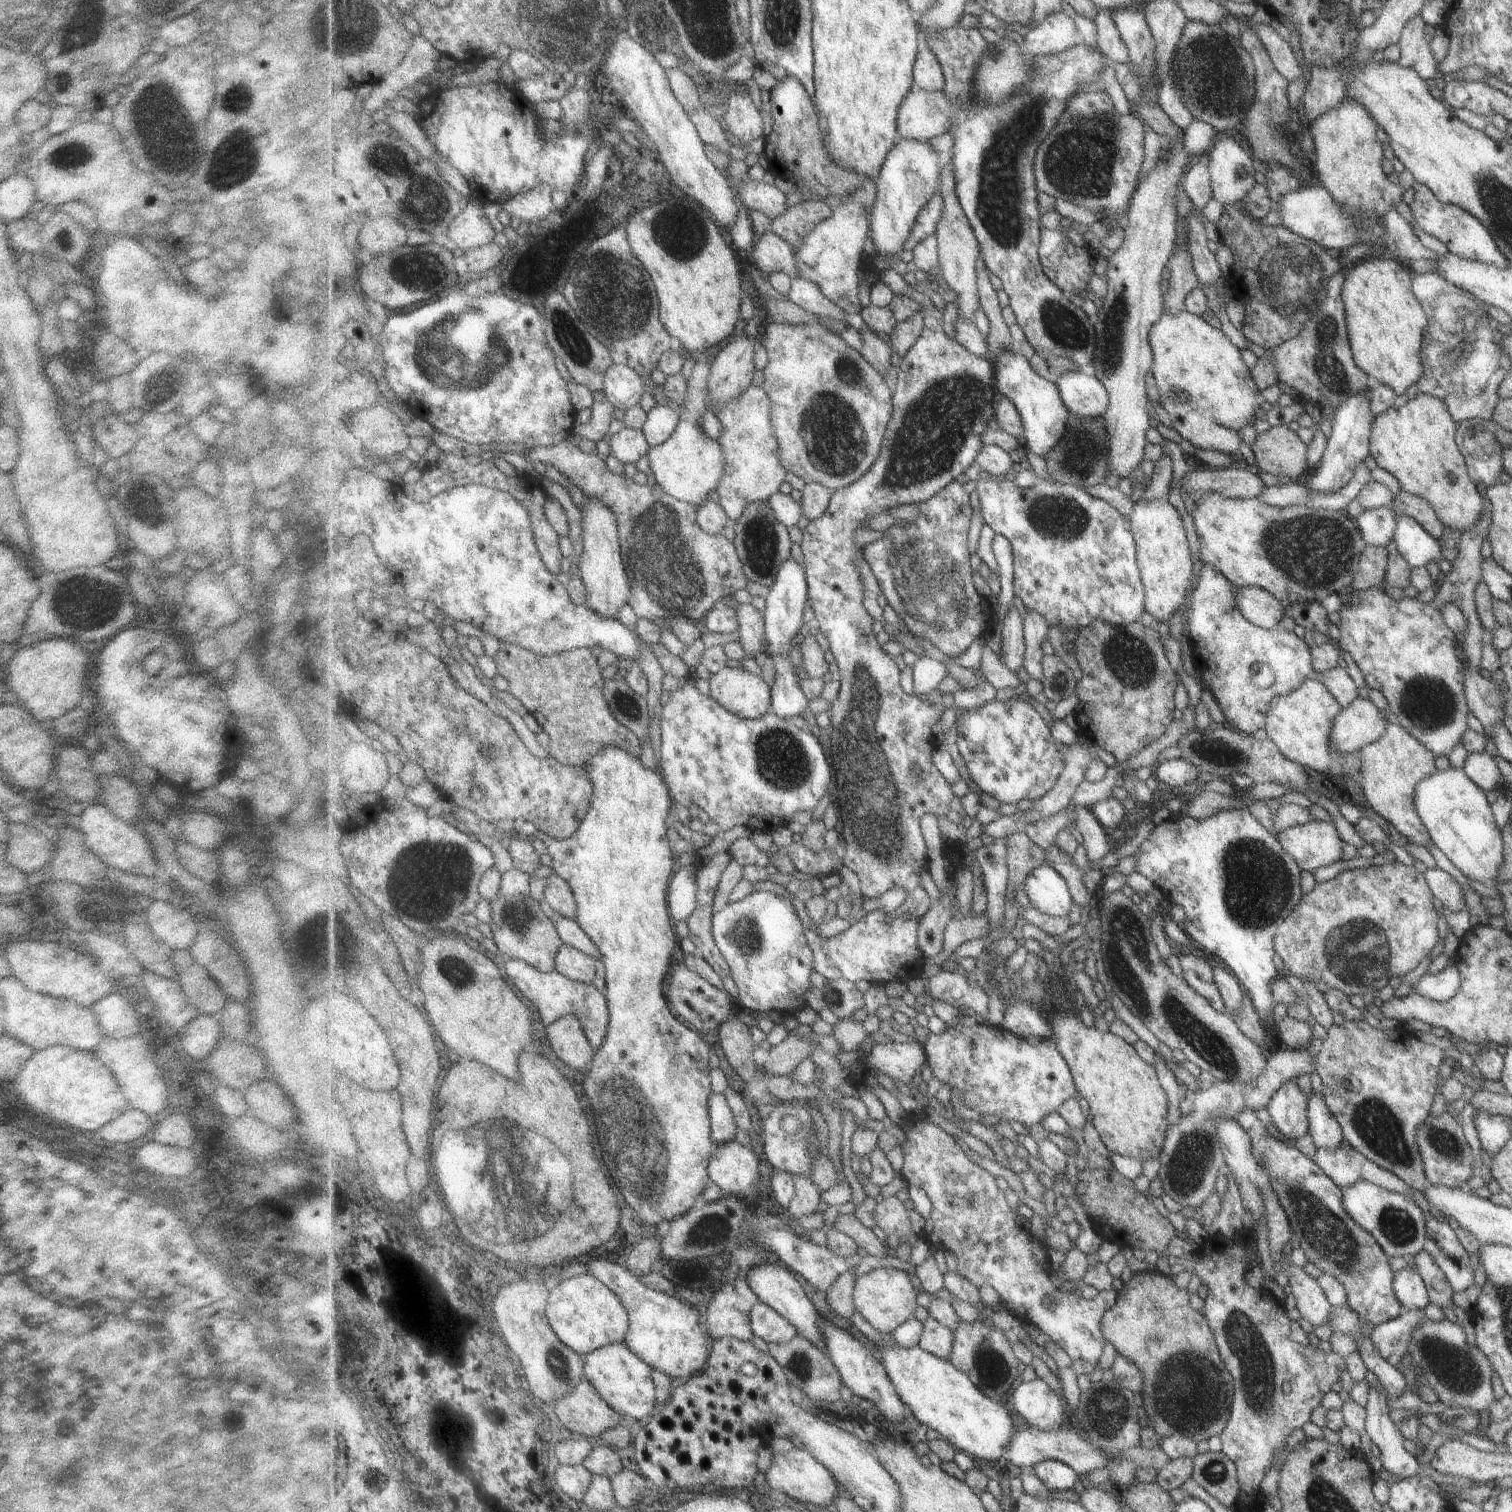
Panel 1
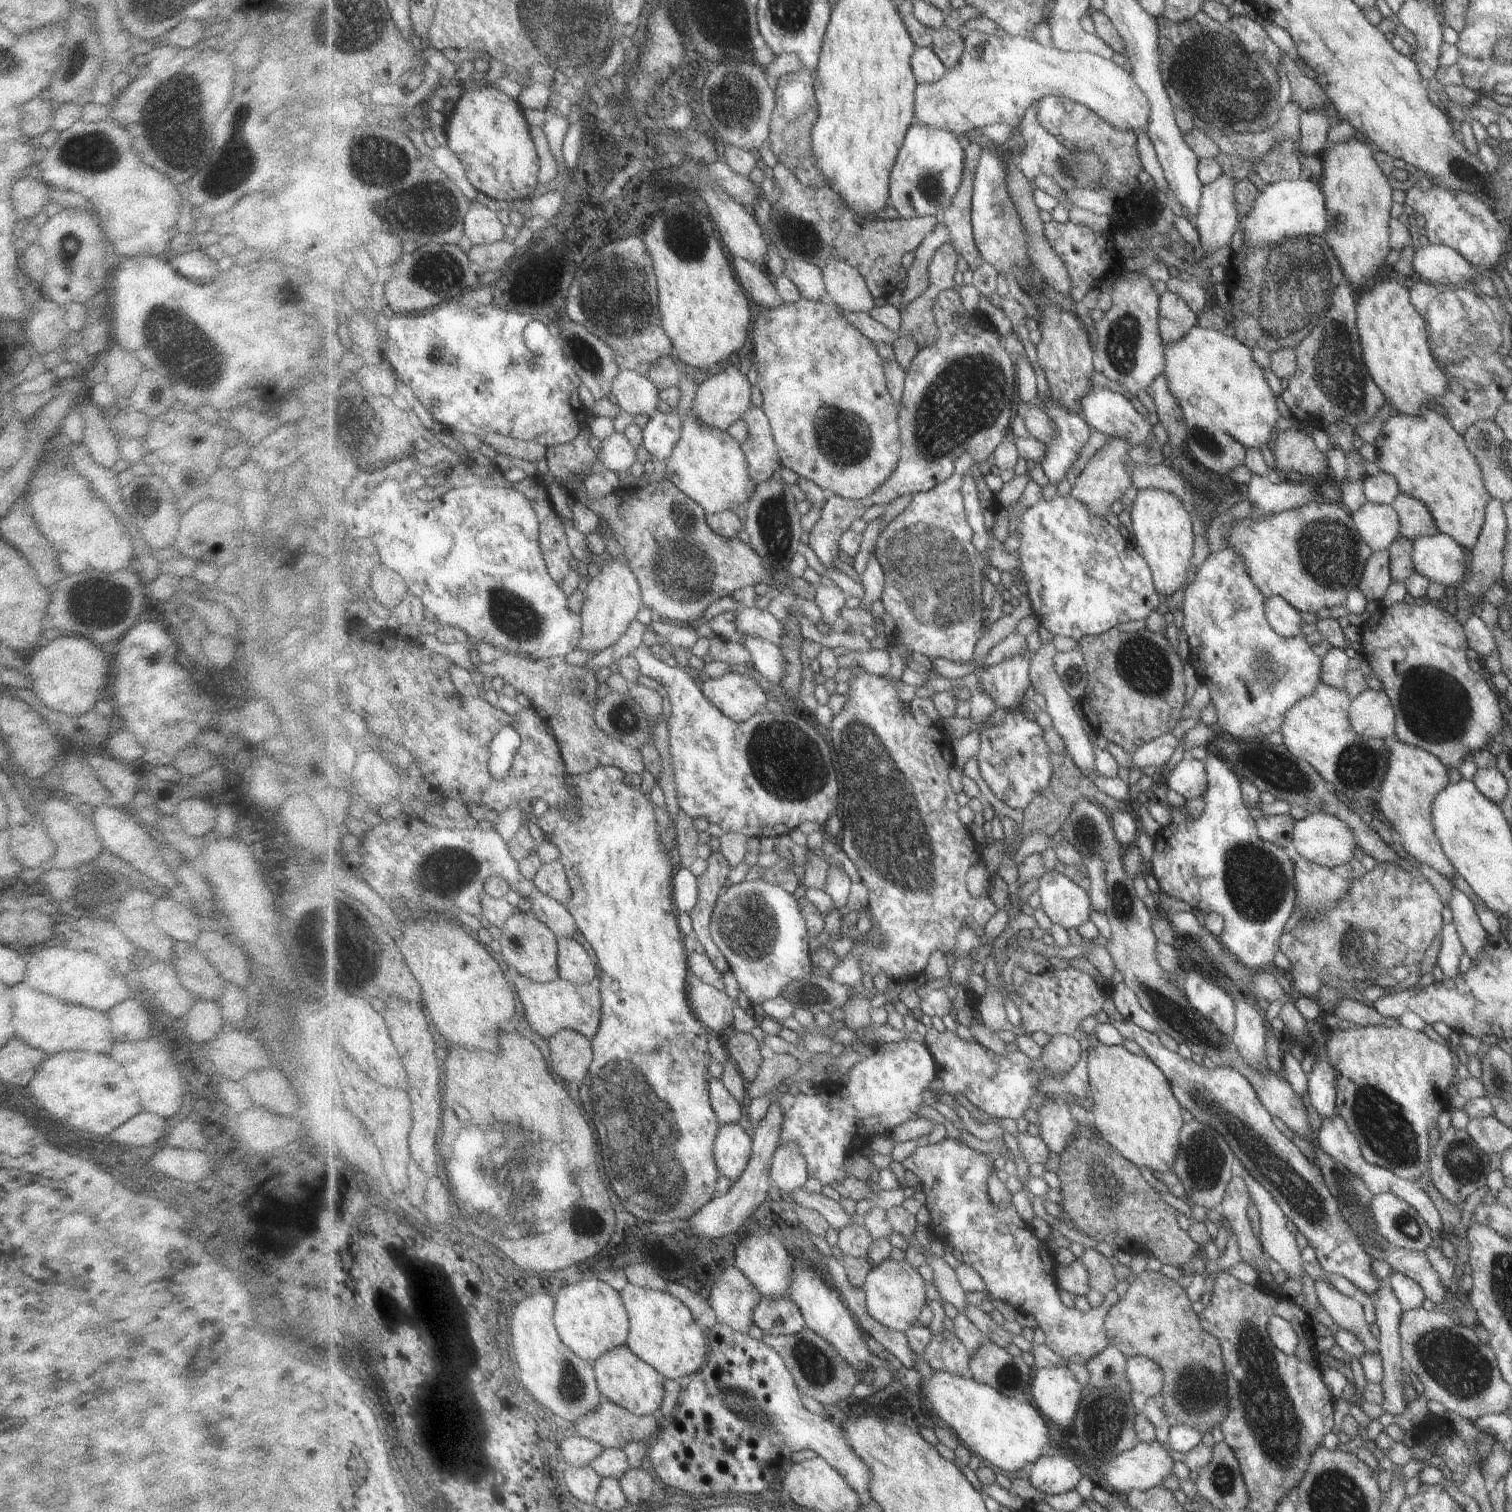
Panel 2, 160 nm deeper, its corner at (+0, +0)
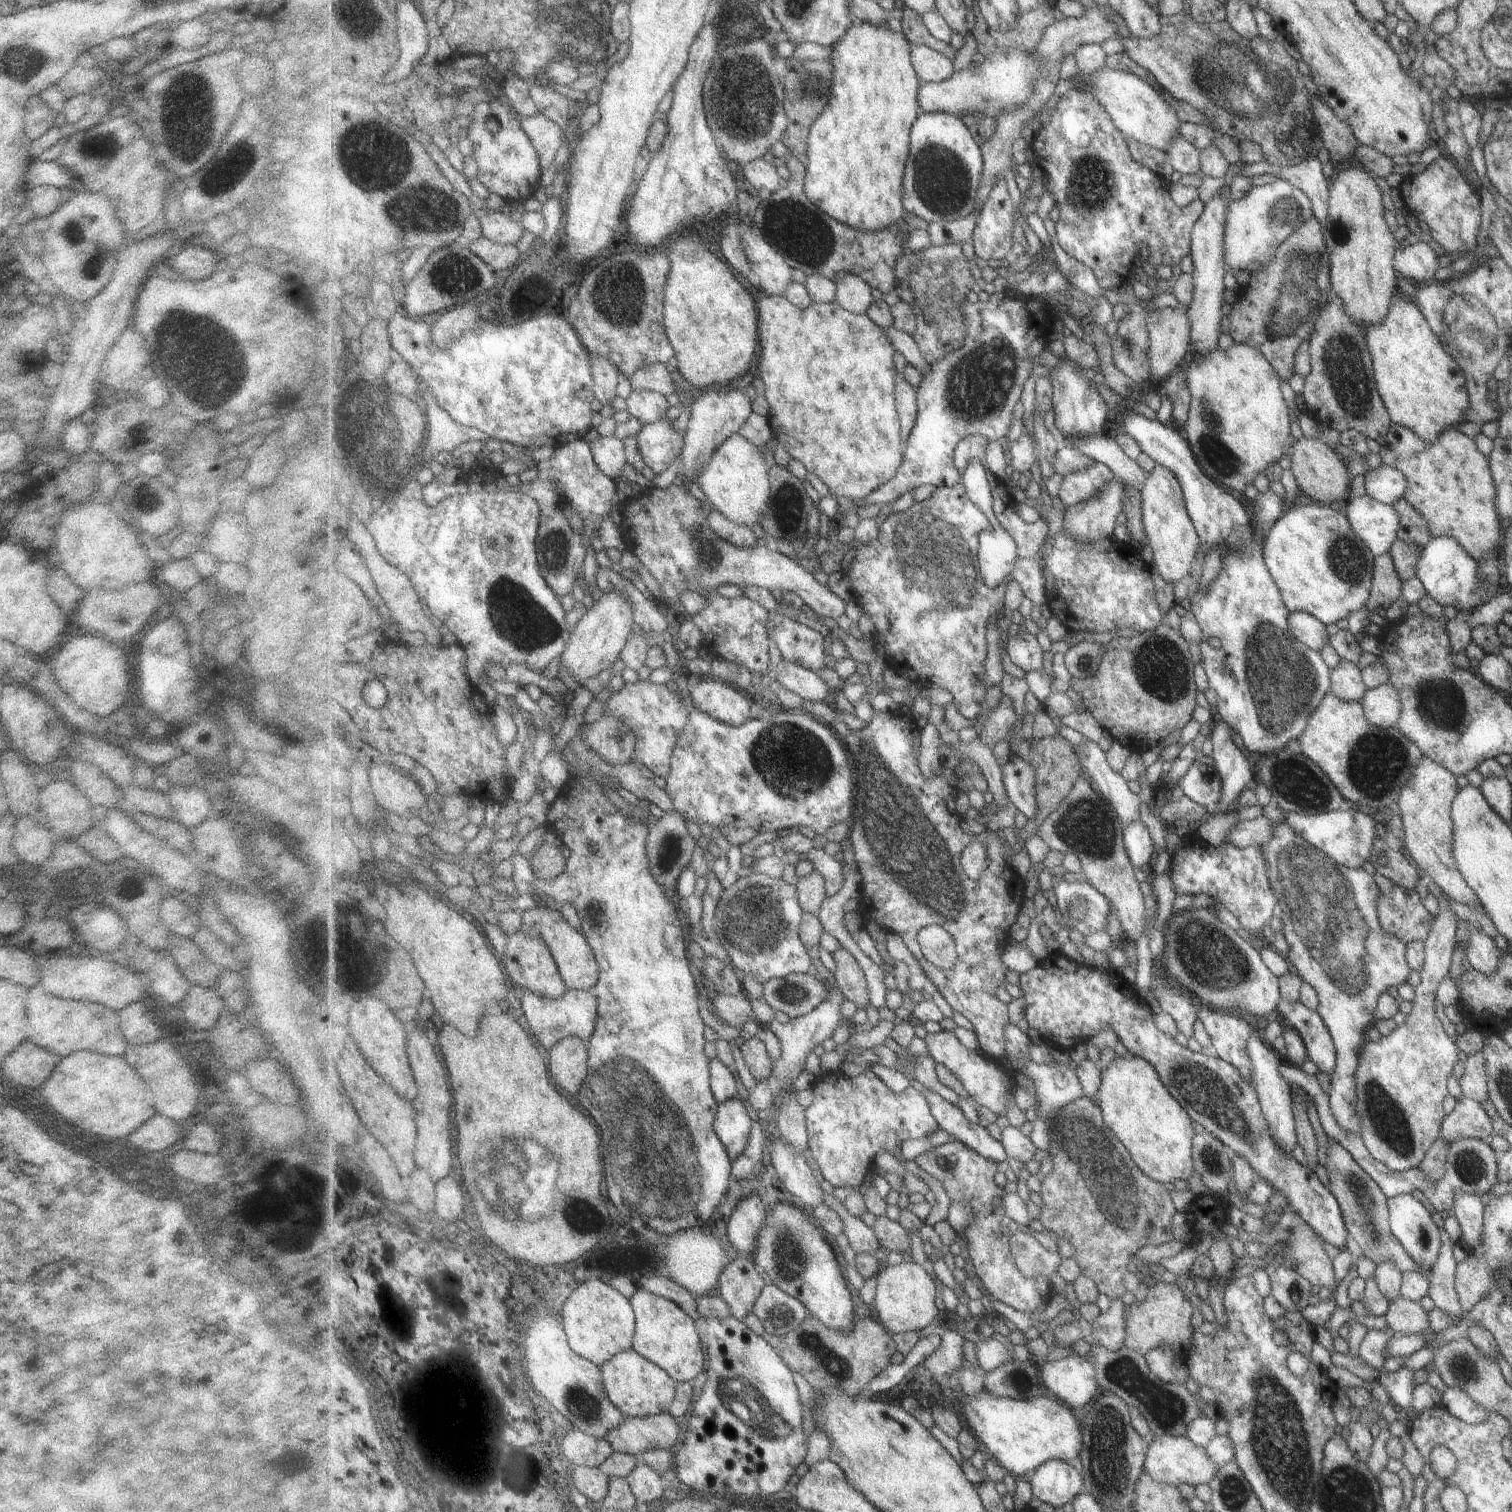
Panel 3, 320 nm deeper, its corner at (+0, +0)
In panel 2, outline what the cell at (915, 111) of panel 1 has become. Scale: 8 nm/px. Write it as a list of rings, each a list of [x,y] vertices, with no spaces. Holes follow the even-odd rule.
[[[972,26],[967,32],[966,48],[962,61],[937,82],[919,84],[915,92],[915,126],[931,126],[961,135],[967,130],[995,124],[1020,126],[1034,103],[1045,97],[1063,96],[1087,106],[1101,118],[1115,124],[1119,130],[1138,133],[1150,126],[1151,104],[1139,88],[1131,73],[1117,66],[1113,60],[1084,51],[1063,51],[1052,46],[1042,46],[1035,39],[1006,33],[1004,36],[984,34]]]

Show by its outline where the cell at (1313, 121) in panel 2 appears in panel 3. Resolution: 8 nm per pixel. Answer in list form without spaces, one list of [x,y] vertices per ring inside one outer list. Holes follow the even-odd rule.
[[[1304,158],[1296,165],[1284,167],[1280,176],[1307,195],[1312,214],[1322,225],[1327,214],[1328,181],[1321,175],[1321,163],[1317,158]]]

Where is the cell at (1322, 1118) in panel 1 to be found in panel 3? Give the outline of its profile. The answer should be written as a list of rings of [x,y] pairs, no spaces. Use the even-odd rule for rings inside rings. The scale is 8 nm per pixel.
[[[1279,1001],[1276,1012],[1277,1017],[1285,1021],[1301,1035],[1303,1044],[1306,1048],[1306,1059],[1313,1062],[1319,1072],[1331,1074],[1336,1057],[1335,1047],[1329,1036],[1328,1030],[1325,1028],[1321,1017],[1316,1011],[1306,1009],[1299,1001]]]

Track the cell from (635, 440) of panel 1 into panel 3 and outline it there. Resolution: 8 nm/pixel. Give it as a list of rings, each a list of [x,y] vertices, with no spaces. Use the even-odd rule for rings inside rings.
[[[597,437],[590,442],[597,466],[614,481],[623,474],[623,468],[628,463],[625,442],[610,437]]]

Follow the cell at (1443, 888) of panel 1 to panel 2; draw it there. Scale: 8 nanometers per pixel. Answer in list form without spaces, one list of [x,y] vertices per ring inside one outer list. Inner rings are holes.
[[[1451,888],[1450,898],[1447,906],[1453,916],[1453,927],[1455,928],[1458,940],[1463,952],[1469,958],[1477,958],[1487,933],[1480,926],[1471,900],[1457,888]]]

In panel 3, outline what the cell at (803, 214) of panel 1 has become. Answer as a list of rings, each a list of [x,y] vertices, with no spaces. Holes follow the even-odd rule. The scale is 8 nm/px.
[[[791,156],[787,162],[787,167],[790,171],[787,186],[771,193],[767,200],[759,202],[754,216],[754,227],[759,230],[759,234],[763,235],[763,238],[766,238],[766,241],[770,242],[771,246],[774,246],[774,249],[784,256],[789,266],[801,270],[806,275],[823,275],[833,282],[840,281],[845,275],[857,275],[882,293],[893,292],[896,288],[895,263],[903,253],[908,252],[905,245],[899,244],[897,225],[887,227],[882,231],[862,231],[844,225],[809,200],[803,189],[803,182],[806,178],[806,164]]]

